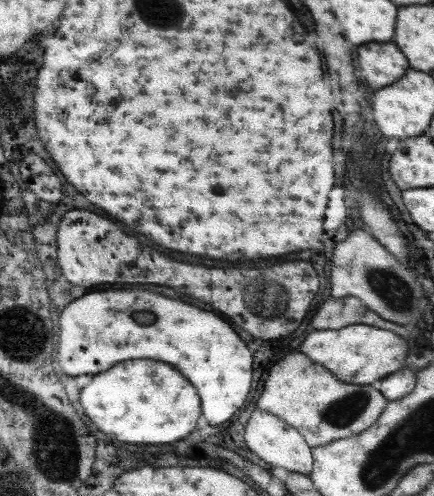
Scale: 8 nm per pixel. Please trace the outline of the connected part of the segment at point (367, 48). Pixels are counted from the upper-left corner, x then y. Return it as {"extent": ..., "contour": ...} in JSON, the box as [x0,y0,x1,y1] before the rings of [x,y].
{"extent":[357,43,410,89],"contour":[[[393,43],[361,45],[357,49],[365,81],[372,89],[387,87],[406,75],[410,69],[410,62],[406,54],[401,51]]]}

